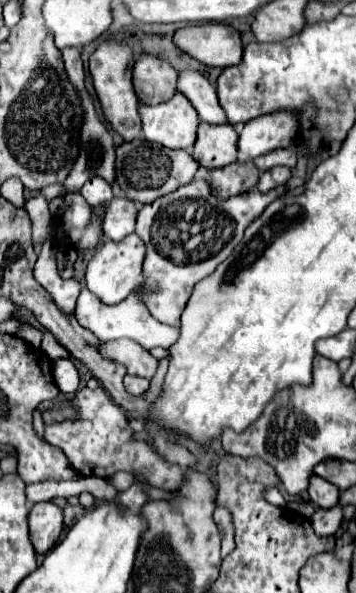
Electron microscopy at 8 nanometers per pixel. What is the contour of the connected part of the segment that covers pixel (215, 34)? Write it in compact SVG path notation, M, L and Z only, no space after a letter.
M227 23L187 25L175 31L173 43L209 67L225 69L237 65L243 55L239 31Z

